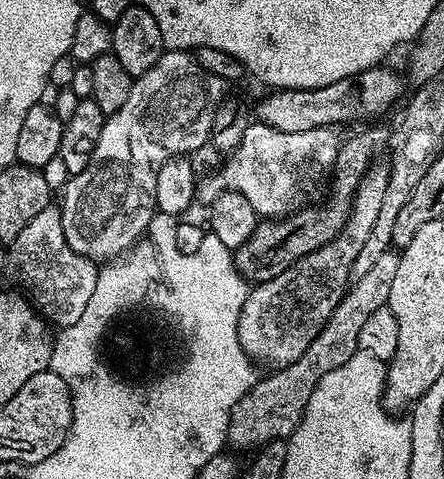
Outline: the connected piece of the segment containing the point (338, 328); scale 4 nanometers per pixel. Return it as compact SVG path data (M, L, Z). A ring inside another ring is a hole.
M390 250L375 258L375 266L367 270L367 274L356 277L352 281L345 297L331 314L324 330L312 340L307 350L291 366L270 371L269 377L258 379L257 383L234 406L230 415L228 443L237 448L256 450L271 440L285 440L299 426L305 416L307 402L313 396L319 378L326 376L331 370L343 366L347 358L359 351L357 339L363 322L367 322L367 314L375 314L375 310L386 307L389 303L391 285L395 279L395 270L399 266L399 255Z

